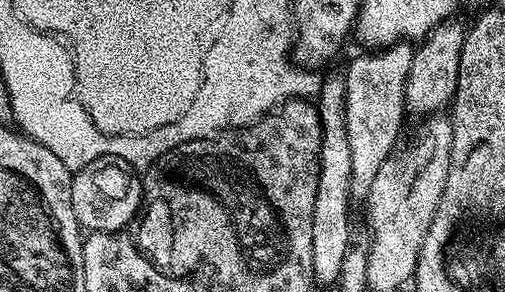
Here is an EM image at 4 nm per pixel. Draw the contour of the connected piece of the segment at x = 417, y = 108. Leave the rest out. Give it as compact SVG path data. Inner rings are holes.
M457 21L439 23L419 40L410 61L410 73L404 86L404 105L416 117L427 117L443 112L452 102L458 85L458 61L462 57L465 24Z

